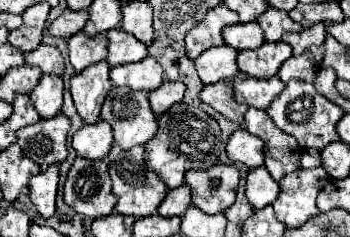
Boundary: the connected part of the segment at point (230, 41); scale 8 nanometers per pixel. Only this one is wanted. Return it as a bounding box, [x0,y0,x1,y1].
[222,22,264,50]

